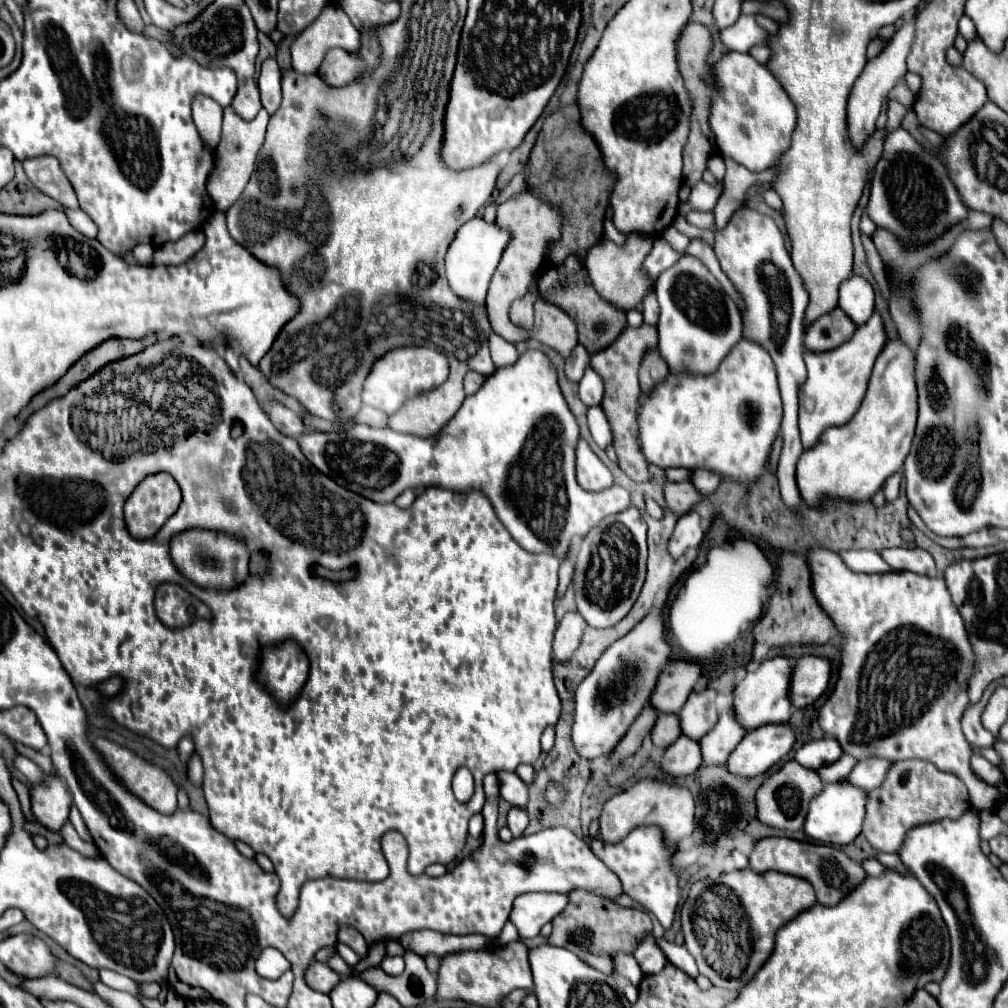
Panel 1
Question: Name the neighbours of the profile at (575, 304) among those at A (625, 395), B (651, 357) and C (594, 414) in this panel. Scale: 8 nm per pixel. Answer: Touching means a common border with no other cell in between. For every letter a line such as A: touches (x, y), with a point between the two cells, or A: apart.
A: touches (611, 343)
B: apart
C: apart

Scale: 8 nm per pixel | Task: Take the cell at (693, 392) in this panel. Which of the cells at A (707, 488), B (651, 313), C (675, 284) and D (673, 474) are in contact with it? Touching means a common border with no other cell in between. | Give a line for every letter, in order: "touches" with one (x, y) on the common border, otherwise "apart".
A: touches (709, 470)
B: apart
C: touches (706, 374)
D: touches (679, 467)

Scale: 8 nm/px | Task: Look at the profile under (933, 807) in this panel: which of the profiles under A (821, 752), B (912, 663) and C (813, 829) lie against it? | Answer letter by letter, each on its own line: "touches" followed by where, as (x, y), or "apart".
A: apart
B: touches (942, 771)
C: touches (864, 814)

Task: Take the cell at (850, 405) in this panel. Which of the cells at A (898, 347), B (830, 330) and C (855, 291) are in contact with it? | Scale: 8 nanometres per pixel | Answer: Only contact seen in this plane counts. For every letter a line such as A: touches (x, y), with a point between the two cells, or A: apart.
A: touches (858, 406)
B: touches (834, 348)
C: touches (866, 322)

